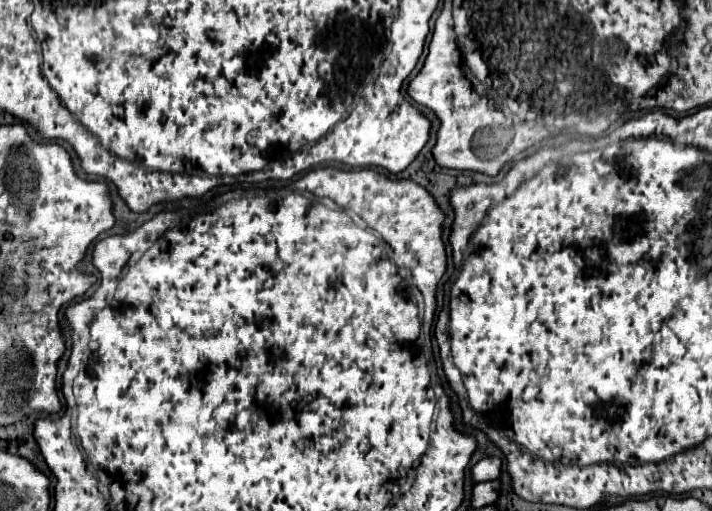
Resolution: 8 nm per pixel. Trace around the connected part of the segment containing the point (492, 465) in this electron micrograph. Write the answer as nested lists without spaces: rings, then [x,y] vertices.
[[[484,457],[482,461],[478,461],[472,467],[472,477],[476,483],[480,481],[494,481],[500,477],[500,469],[502,469],[502,459],[498,457]]]

